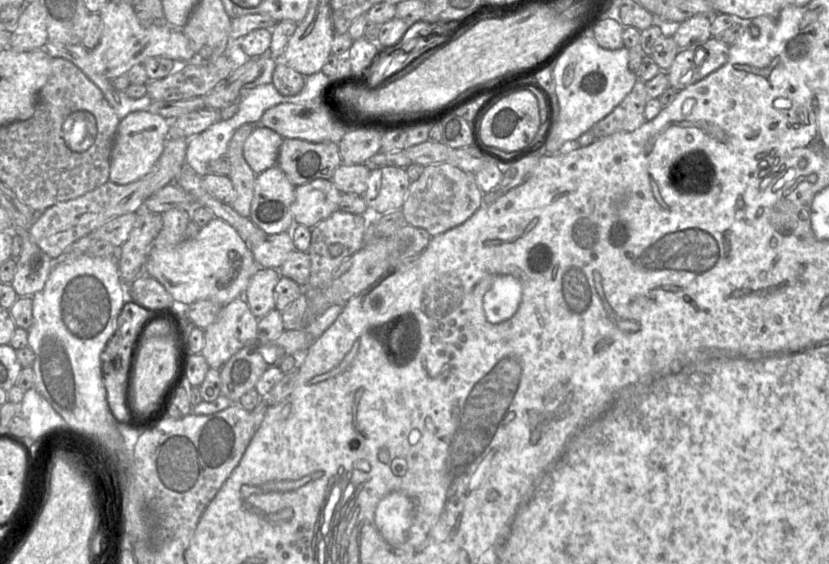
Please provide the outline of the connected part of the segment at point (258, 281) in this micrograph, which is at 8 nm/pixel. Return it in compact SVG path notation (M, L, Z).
M258 268L250 278L244 298L257 319L275 308L274 289L280 276L278 269Z

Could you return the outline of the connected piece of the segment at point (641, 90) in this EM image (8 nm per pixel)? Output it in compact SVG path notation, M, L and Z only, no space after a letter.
M638 78L633 89L622 102L591 128L596 139L616 133L632 132L647 122L644 110L651 98L646 91L645 83Z

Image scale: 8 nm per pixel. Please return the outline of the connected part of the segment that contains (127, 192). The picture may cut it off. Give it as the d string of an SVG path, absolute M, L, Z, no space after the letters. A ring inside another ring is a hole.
M188 138L168 139L154 168L146 176L135 182L122 185L108 180L82 196L50 206L40 214L39 218L29 228L33 241L55 260L70 245L112 218L137 212L147 198L164 186L174 183L182 167L186 164L187 144Z

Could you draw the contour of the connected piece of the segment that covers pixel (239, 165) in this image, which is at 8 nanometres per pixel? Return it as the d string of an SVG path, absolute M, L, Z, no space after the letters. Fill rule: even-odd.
M258 123L242 125L231 138L226 154L231 164L228 177L235 189L235 198L231 203L231 207L243 217L250 217L250 207L256 179L255 172L244 158L243 145L258 125Z

